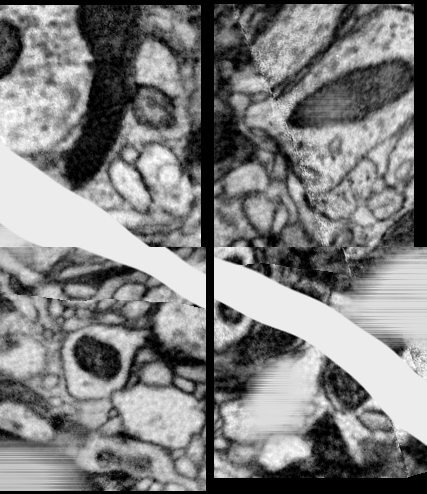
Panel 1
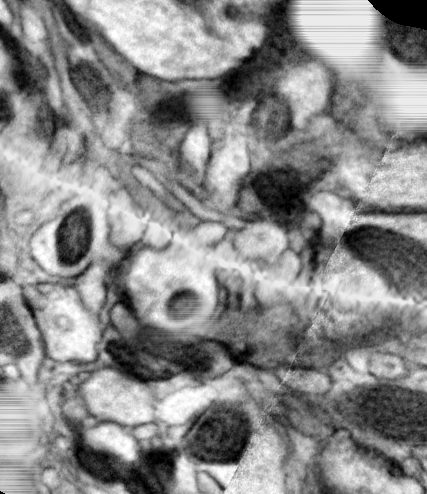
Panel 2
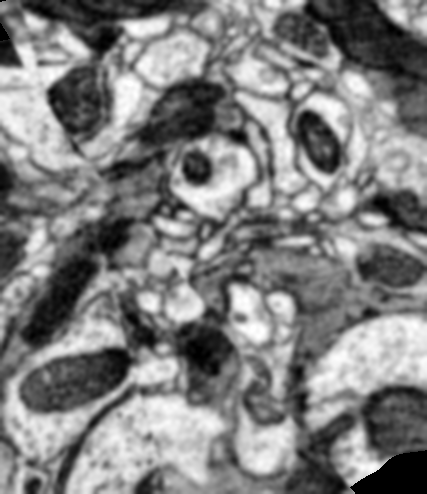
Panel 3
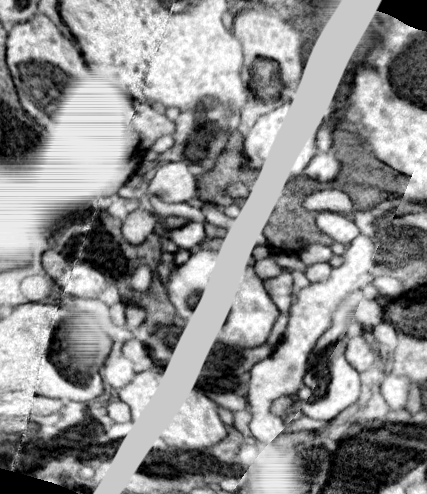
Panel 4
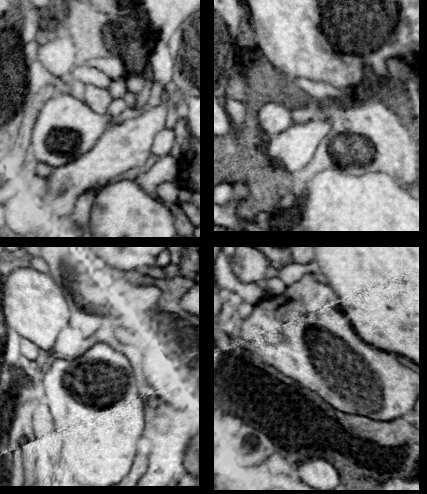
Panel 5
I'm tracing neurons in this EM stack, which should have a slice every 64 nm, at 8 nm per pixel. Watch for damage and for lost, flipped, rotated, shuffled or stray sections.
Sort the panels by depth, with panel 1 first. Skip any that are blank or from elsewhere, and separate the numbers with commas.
1, 2, 3, 4, 5

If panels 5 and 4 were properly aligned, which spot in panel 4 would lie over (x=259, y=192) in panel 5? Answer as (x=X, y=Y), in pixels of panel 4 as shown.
(x=233, y=169)

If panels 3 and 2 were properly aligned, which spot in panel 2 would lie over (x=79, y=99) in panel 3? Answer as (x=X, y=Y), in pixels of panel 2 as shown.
(x=218, y=435)

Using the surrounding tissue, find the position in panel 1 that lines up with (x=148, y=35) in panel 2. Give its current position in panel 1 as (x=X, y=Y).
(x=13, y=125)

